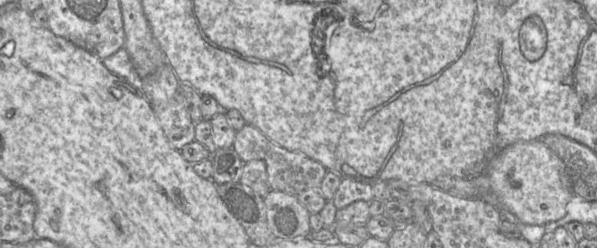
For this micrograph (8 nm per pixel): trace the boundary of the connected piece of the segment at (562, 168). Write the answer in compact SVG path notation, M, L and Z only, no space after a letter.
M541 139L507 146L493 158L486 175L499 204L529 225L546 225L560 220L574 196L565 163Z

